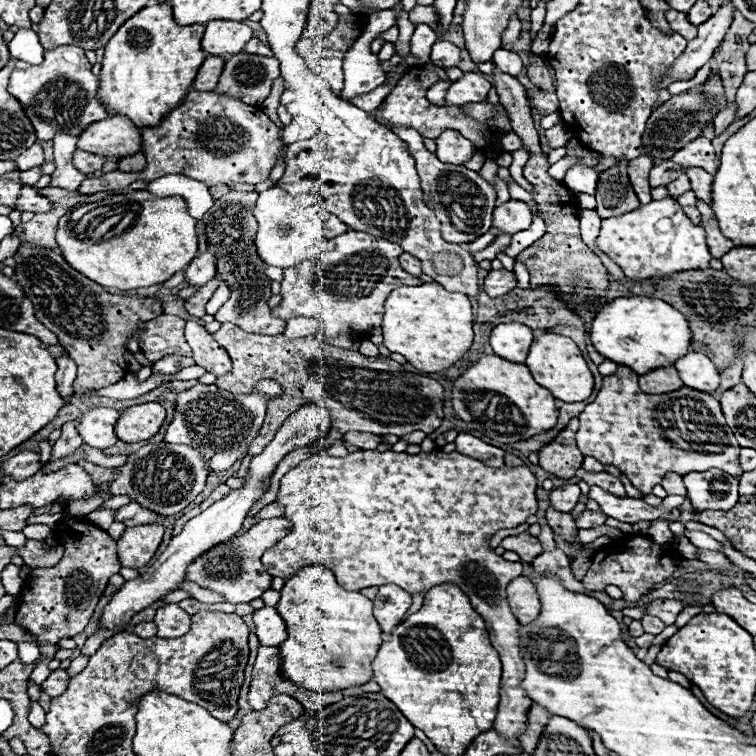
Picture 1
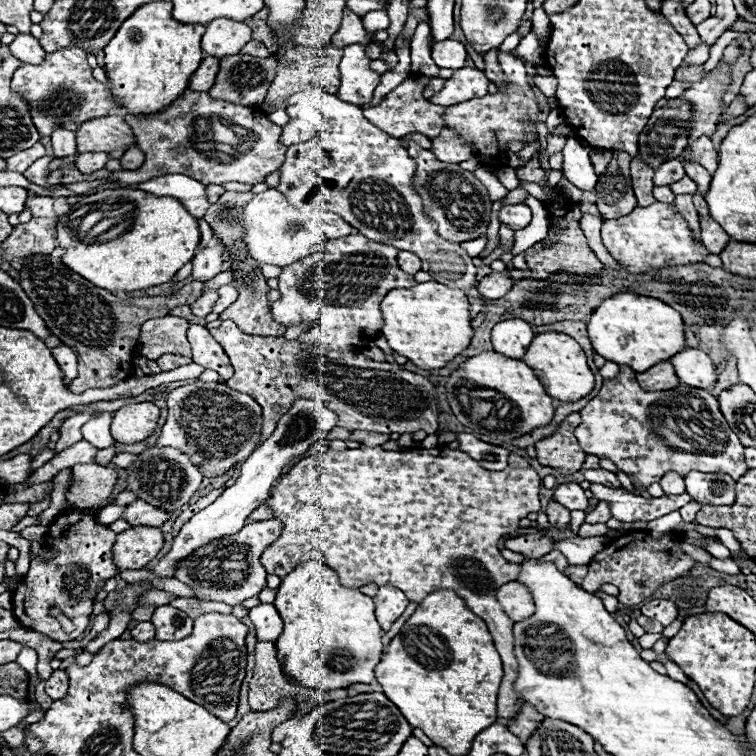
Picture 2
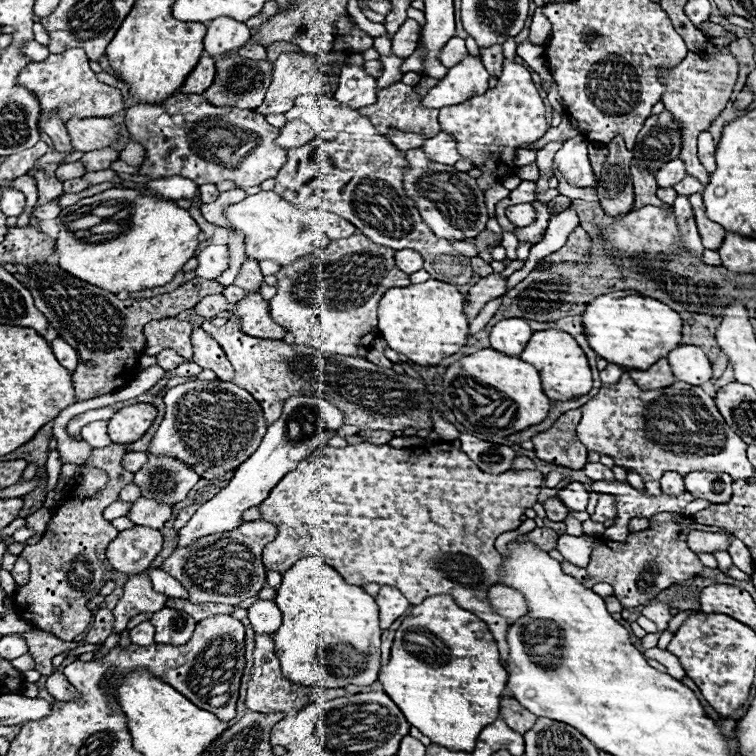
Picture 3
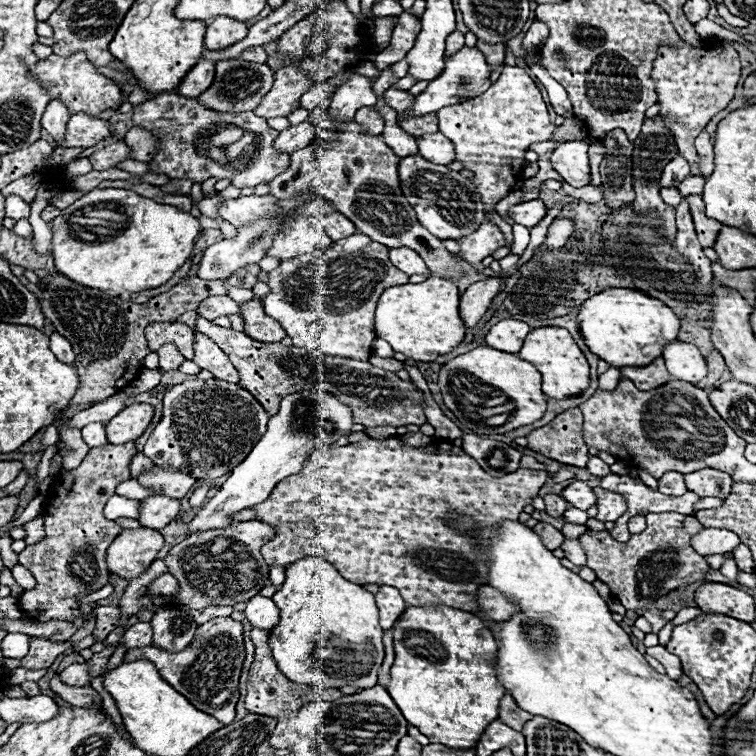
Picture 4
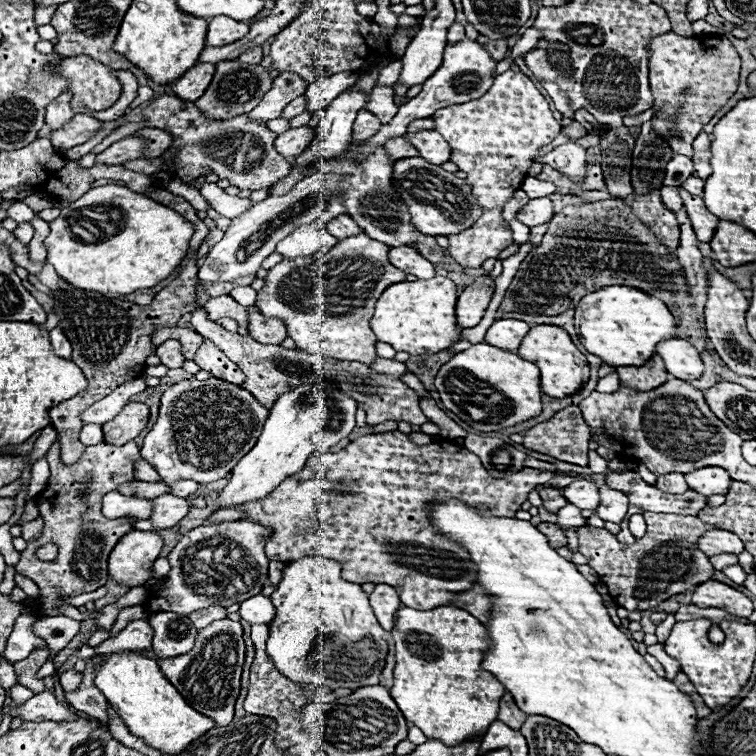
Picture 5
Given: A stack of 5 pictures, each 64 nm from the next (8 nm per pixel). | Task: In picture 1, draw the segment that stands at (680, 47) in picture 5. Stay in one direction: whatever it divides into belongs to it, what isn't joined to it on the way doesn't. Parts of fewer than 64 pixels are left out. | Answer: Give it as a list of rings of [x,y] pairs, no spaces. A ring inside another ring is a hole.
[[[688,168],[686,174],[690,178],[690,184],[692,184],[692,190],[696,192],[696,196],[702,202],[712,204],[712,182],[714,182],[714,176],[704,172],[702,168]]]

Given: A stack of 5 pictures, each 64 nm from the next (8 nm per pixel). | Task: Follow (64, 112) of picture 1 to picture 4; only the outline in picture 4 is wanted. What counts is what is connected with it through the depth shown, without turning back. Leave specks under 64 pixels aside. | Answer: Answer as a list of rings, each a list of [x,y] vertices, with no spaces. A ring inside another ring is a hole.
[[[74,52],[70,56],[56,56],[50,54],[46,60],[40,60],[30,74],[38,80],[38,84],[48,90],[52,96],[50,100],[60,100],[70,114],[84,112],[88,116],[98,116],[106,110],[114,110],[120,106],[120,88],[112,84],[110,78],[96,72],[94,64],[86,60],[84,52]]]

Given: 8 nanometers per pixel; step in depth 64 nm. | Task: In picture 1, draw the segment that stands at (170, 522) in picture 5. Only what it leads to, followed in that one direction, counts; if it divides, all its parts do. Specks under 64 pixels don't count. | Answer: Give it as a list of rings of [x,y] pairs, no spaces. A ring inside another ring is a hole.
[[[130,502],[122,508],[116,510],[114,514],[114,520],[116,522],[122,522],[126,526],[140,526],[140,524],[154,524],[154,522],[160,522],[160,516],[136,502]]]

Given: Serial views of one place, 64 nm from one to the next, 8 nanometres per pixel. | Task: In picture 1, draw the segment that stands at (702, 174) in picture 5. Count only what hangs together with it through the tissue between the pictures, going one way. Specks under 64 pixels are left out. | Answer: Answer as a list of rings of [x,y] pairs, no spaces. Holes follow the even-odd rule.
[[[698,136],[674,154],[674,162],[682,168],[702,168],[710,174],[716,172],[716,156],[708,138]]]

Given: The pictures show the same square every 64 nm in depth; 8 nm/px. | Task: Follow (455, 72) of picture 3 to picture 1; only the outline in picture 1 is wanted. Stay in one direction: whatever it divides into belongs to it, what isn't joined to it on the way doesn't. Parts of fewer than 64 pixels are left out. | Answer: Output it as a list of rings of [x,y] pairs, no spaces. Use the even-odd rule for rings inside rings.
[[[466,72],[460,80],[452,82],[450,90],[446,92],[446,102],[450,106],[466,106],[466,104],[478,104],[488,98],[490,82],[484,80],[482,74]]]

